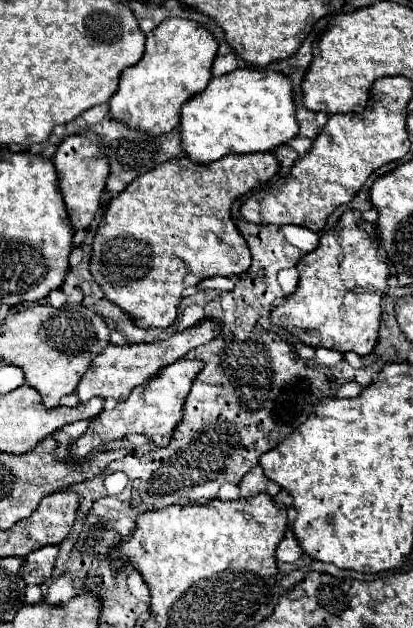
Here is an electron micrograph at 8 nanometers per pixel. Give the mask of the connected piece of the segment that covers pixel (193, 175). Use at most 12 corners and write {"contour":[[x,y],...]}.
{"contour":[[272,152],[180,156],[114,196],[90,272],[140,328],[250,268],[230,208]]}

